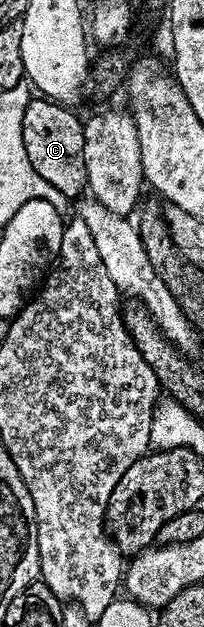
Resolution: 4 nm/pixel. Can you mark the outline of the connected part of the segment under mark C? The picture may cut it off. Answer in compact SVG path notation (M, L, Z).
M43 96L29 97L26 104L26 112L22 116L22 144L26 144L26 156L28 162L34 164L34 172L46 180L58 192L62 192L65 200L79 199L80 193L88 190L88 173L86 172L86 160L84 159L84 122L75 114L75 109L67 105L54 102L51 98Z

